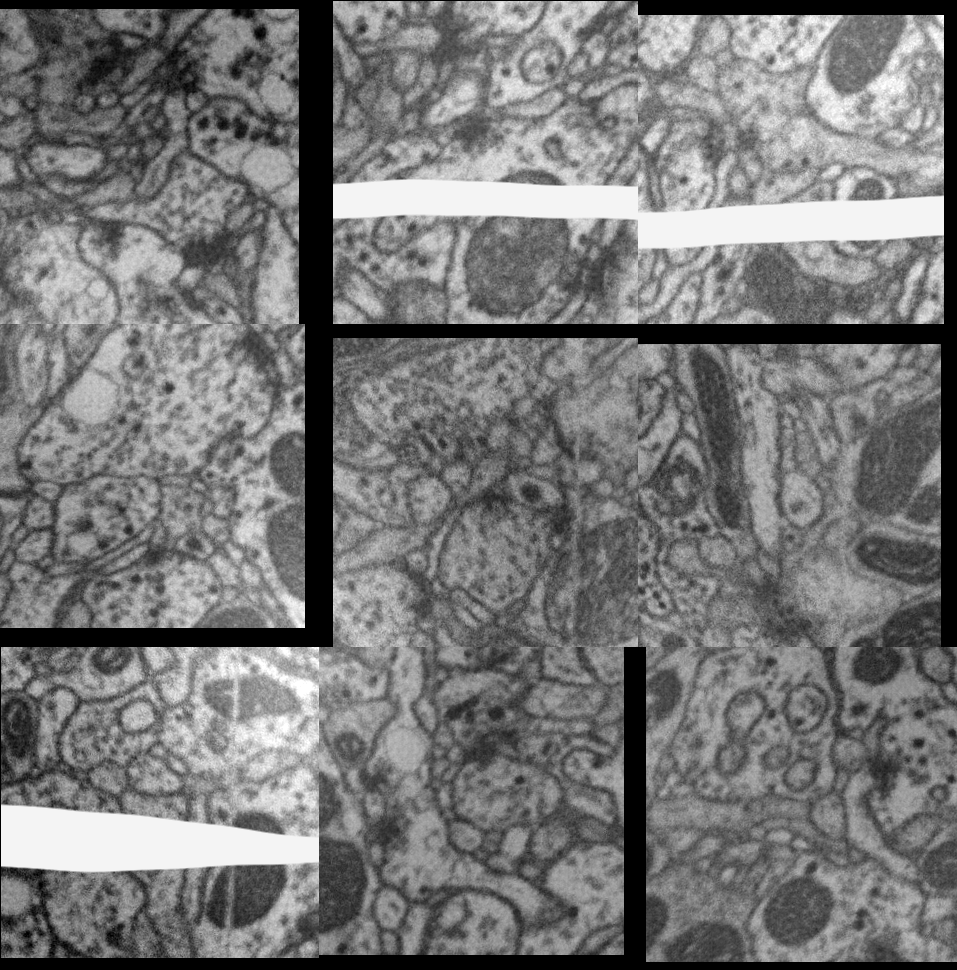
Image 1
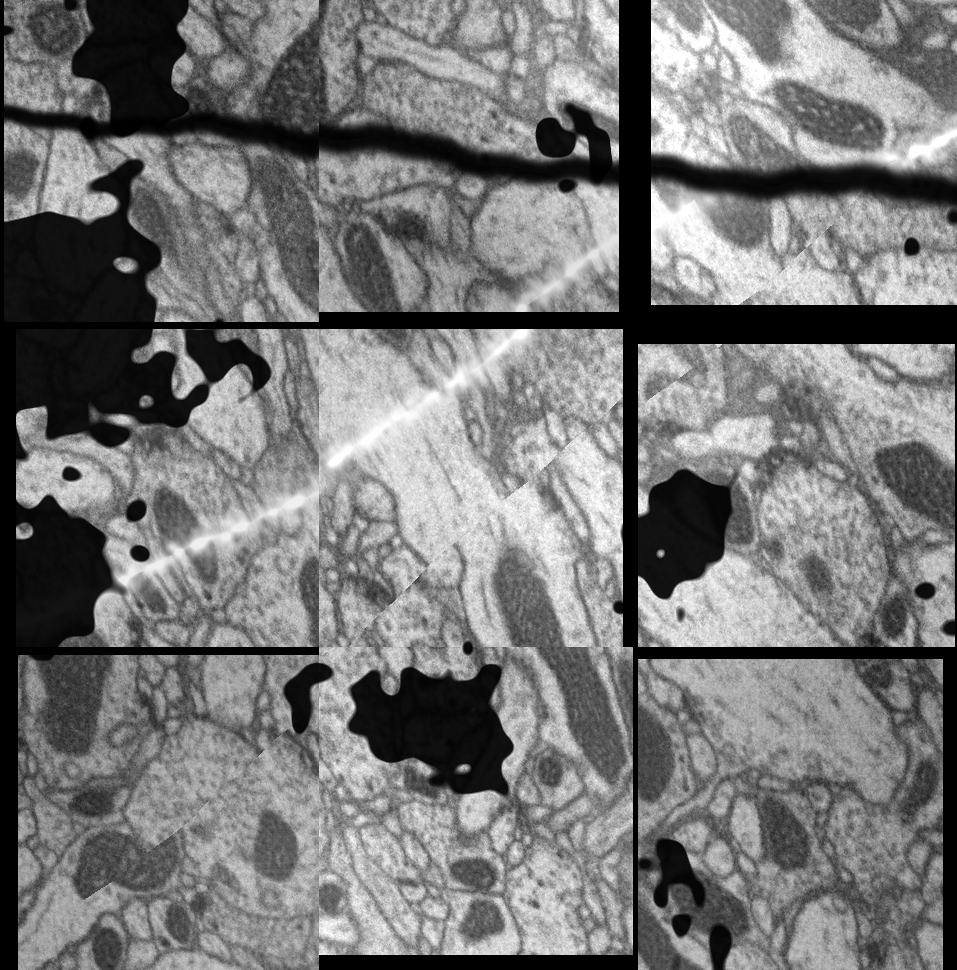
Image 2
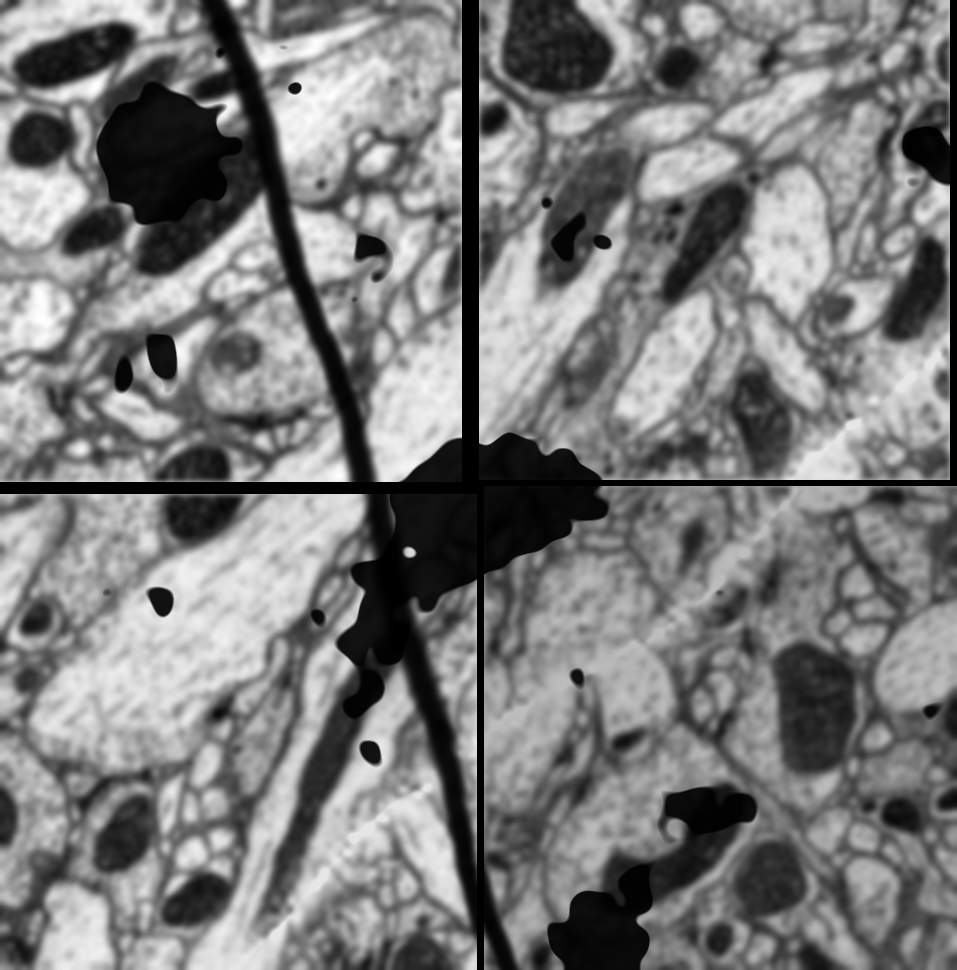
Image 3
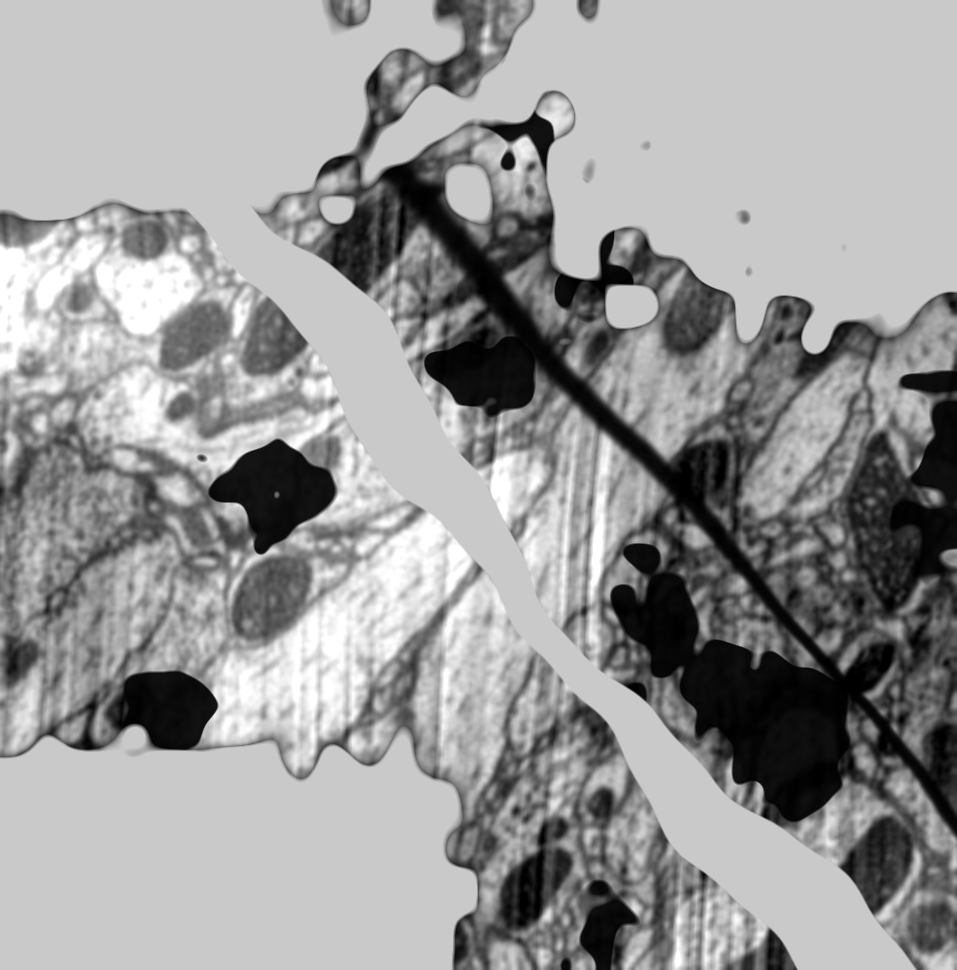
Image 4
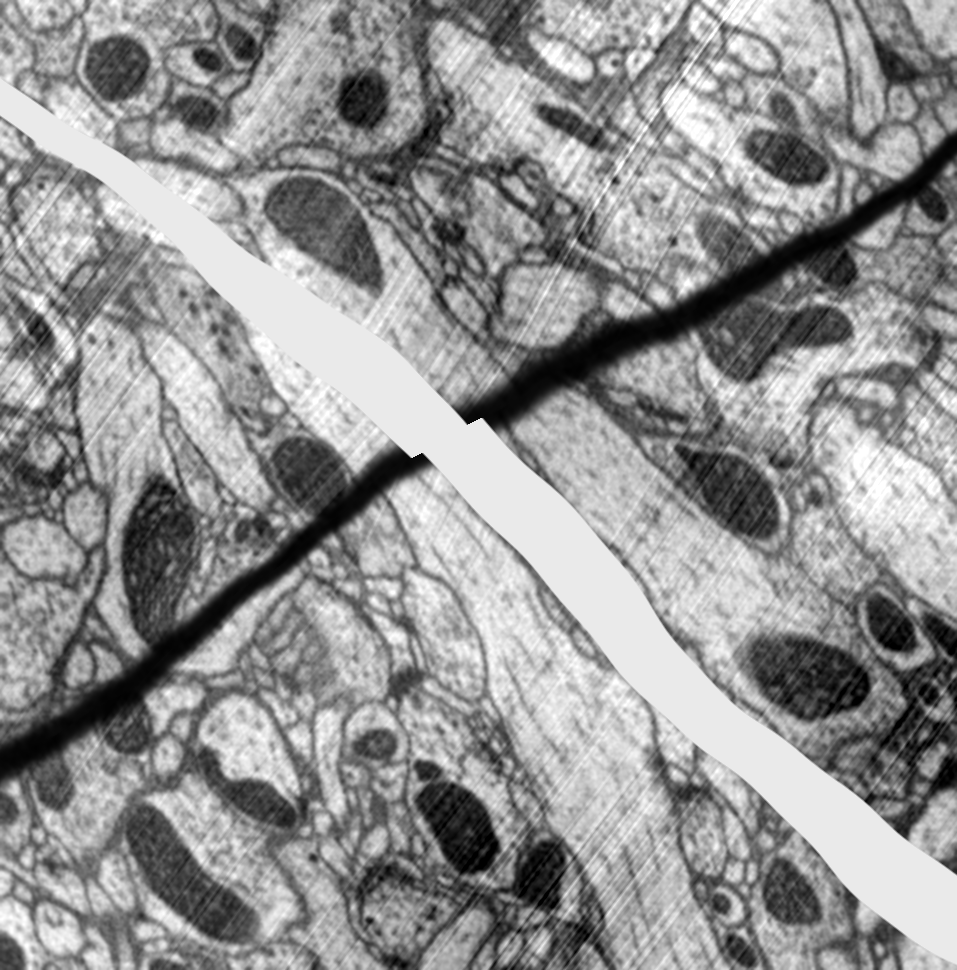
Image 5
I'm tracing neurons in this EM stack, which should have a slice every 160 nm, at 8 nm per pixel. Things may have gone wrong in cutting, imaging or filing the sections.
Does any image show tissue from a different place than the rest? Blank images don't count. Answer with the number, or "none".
1

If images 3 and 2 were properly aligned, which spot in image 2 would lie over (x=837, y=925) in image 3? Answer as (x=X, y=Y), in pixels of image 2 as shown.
(x=31, y=918)

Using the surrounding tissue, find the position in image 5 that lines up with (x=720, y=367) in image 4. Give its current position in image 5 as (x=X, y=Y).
(x=307, y=380)

